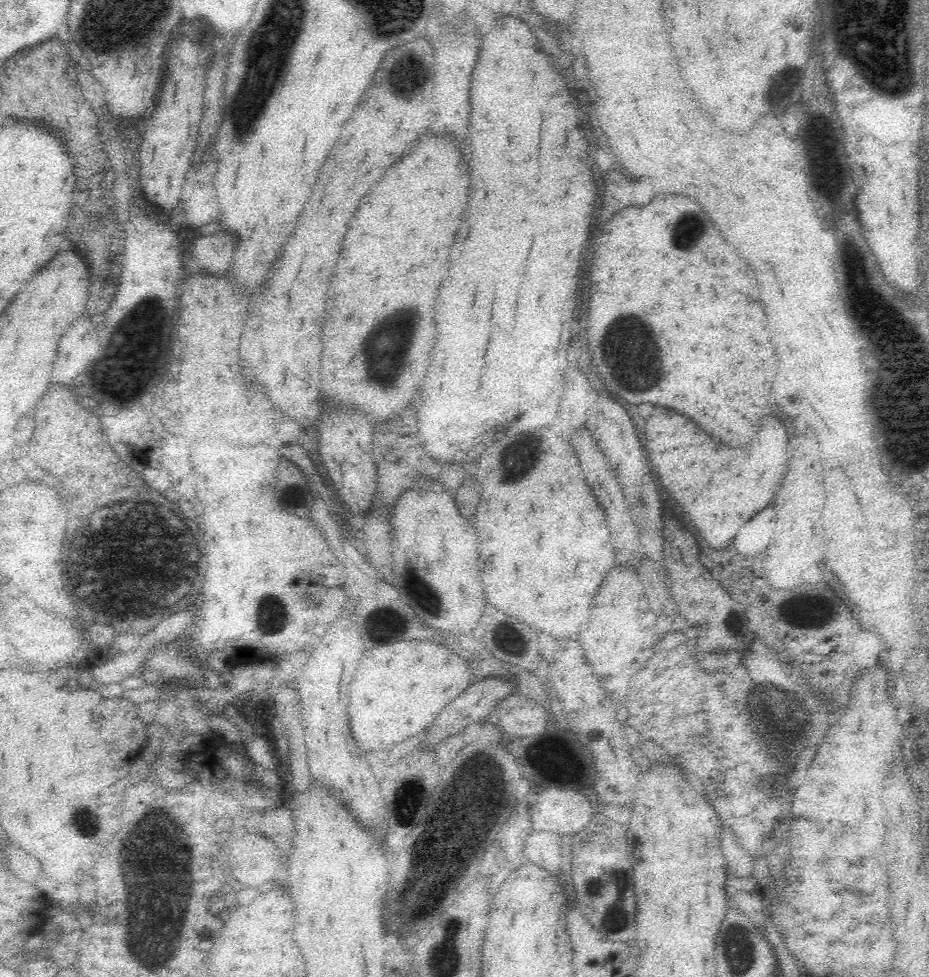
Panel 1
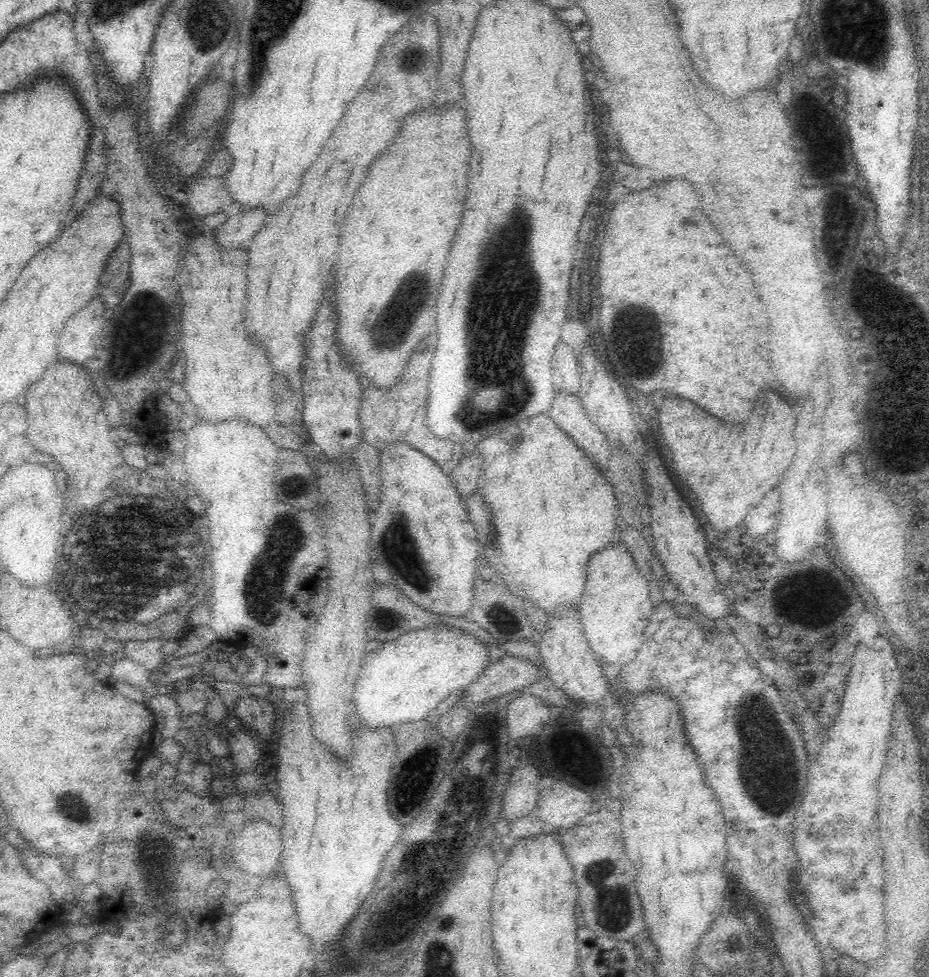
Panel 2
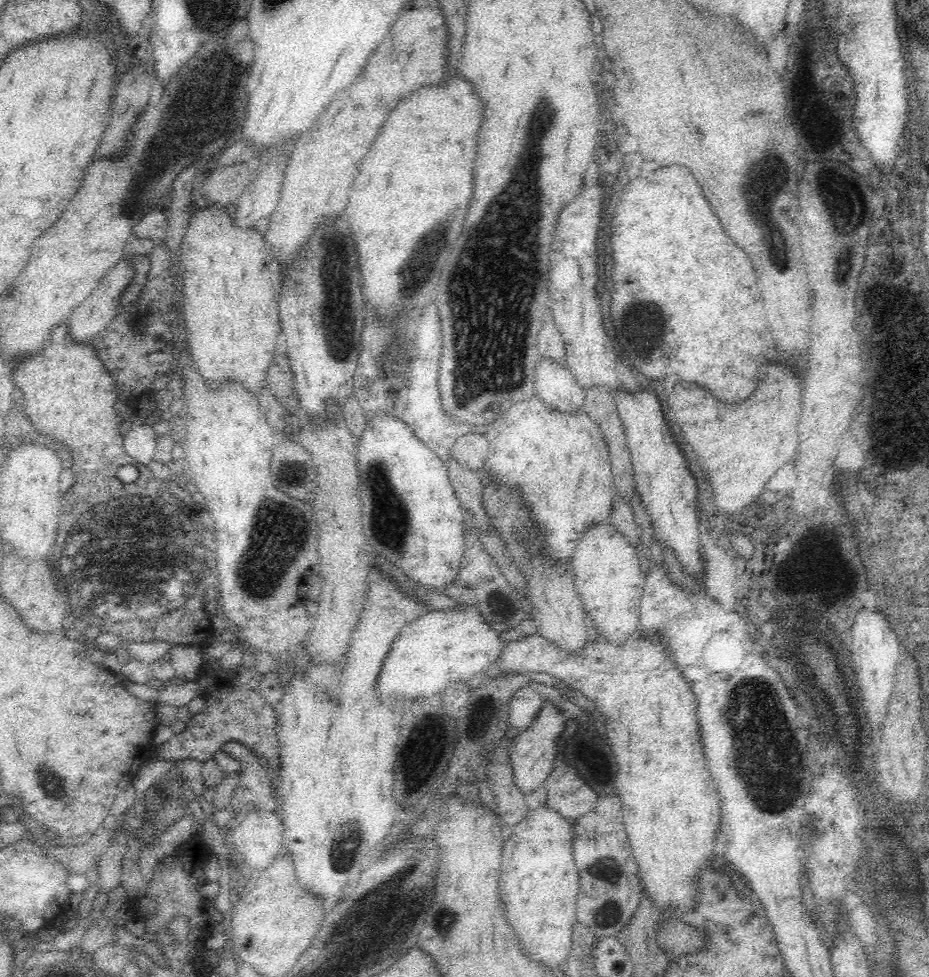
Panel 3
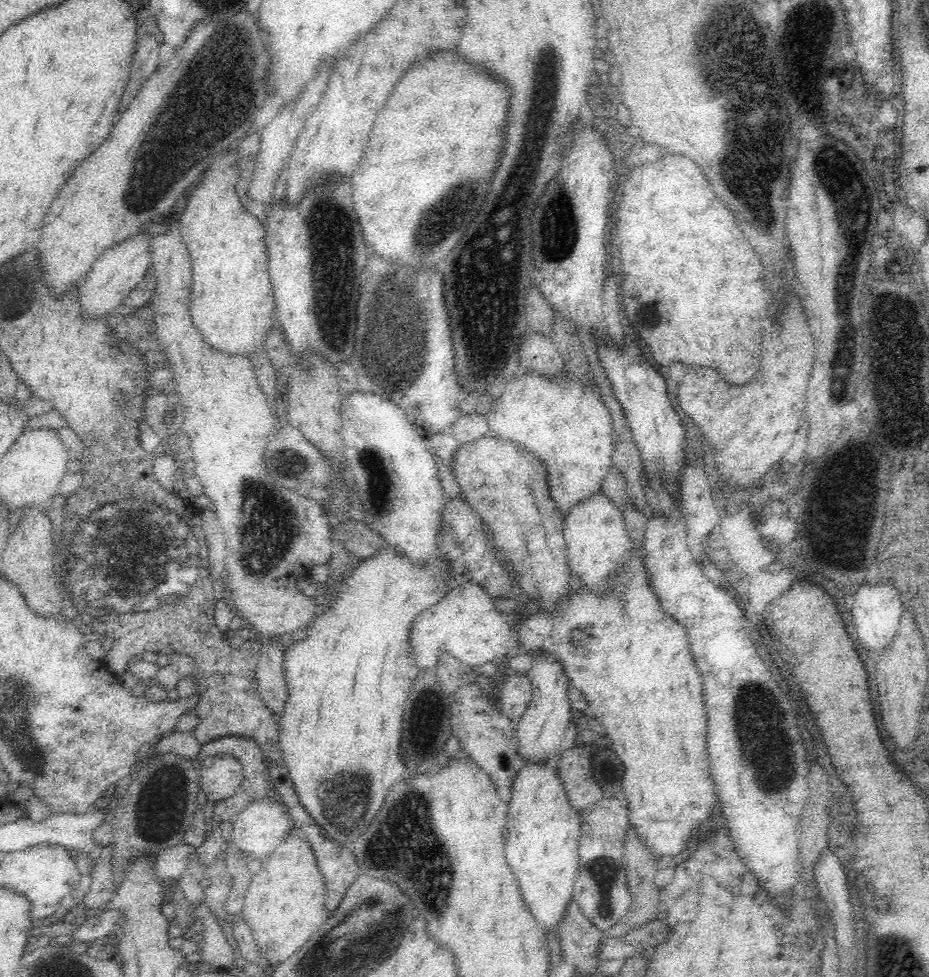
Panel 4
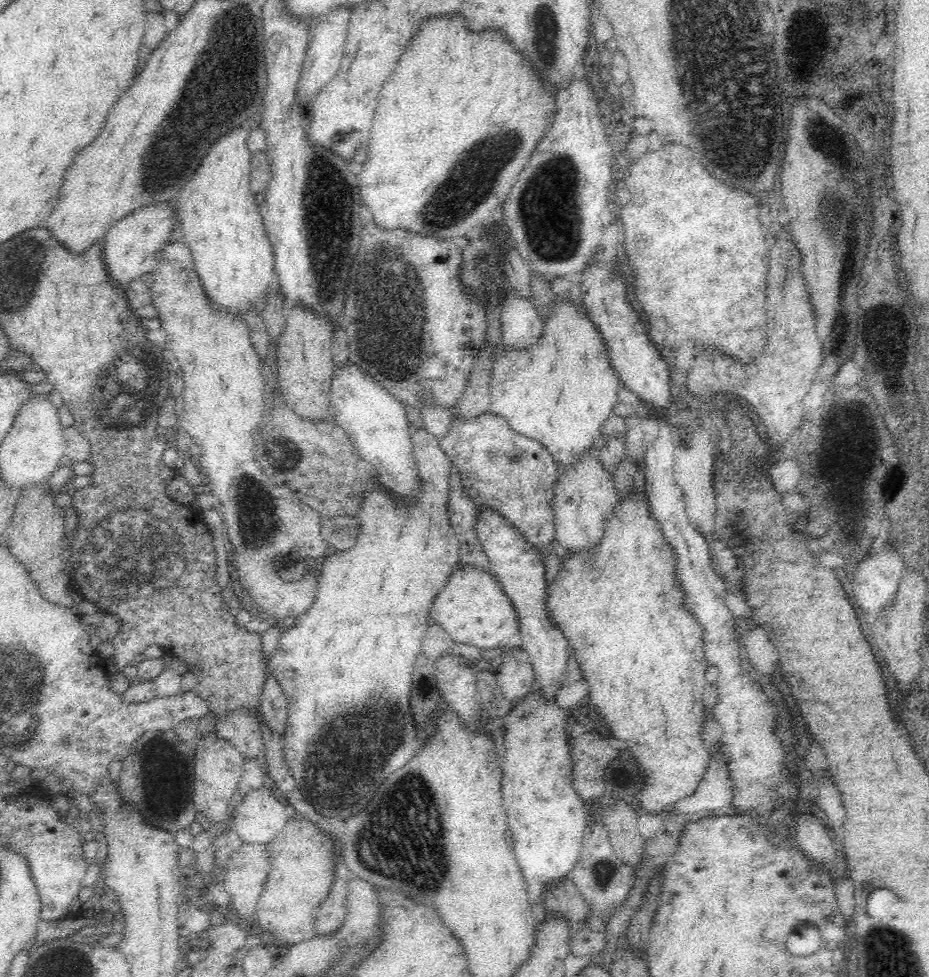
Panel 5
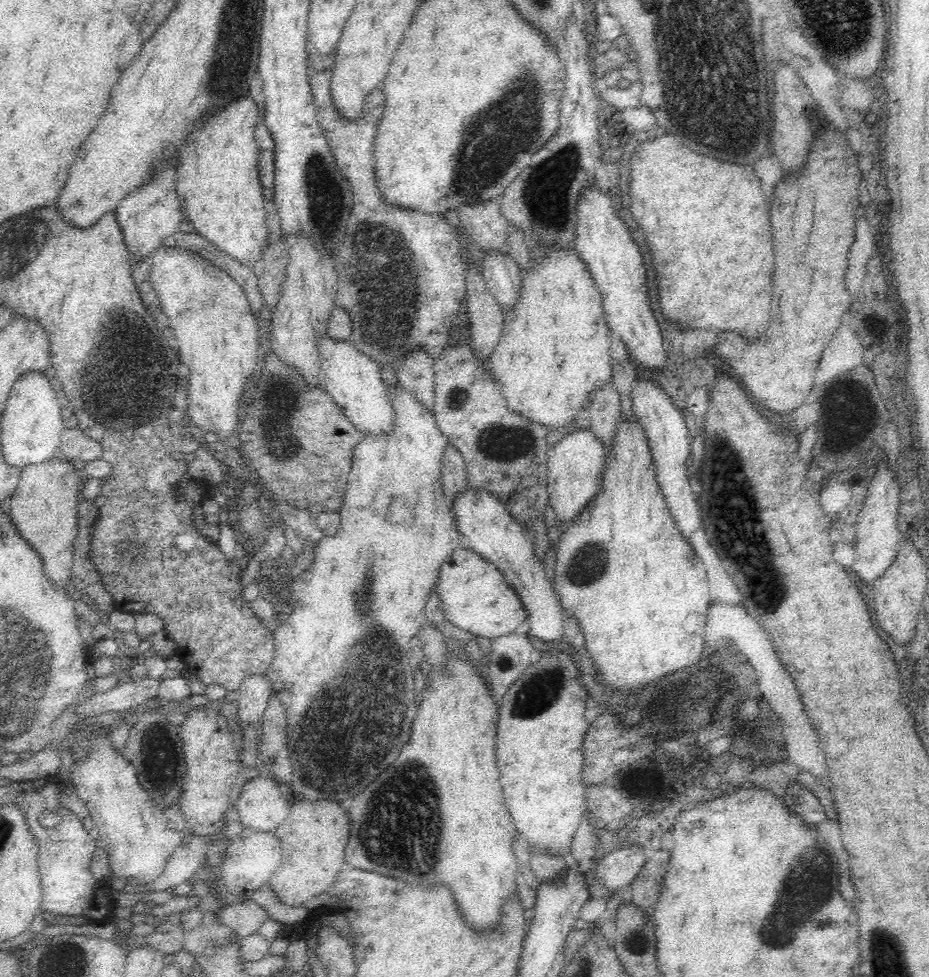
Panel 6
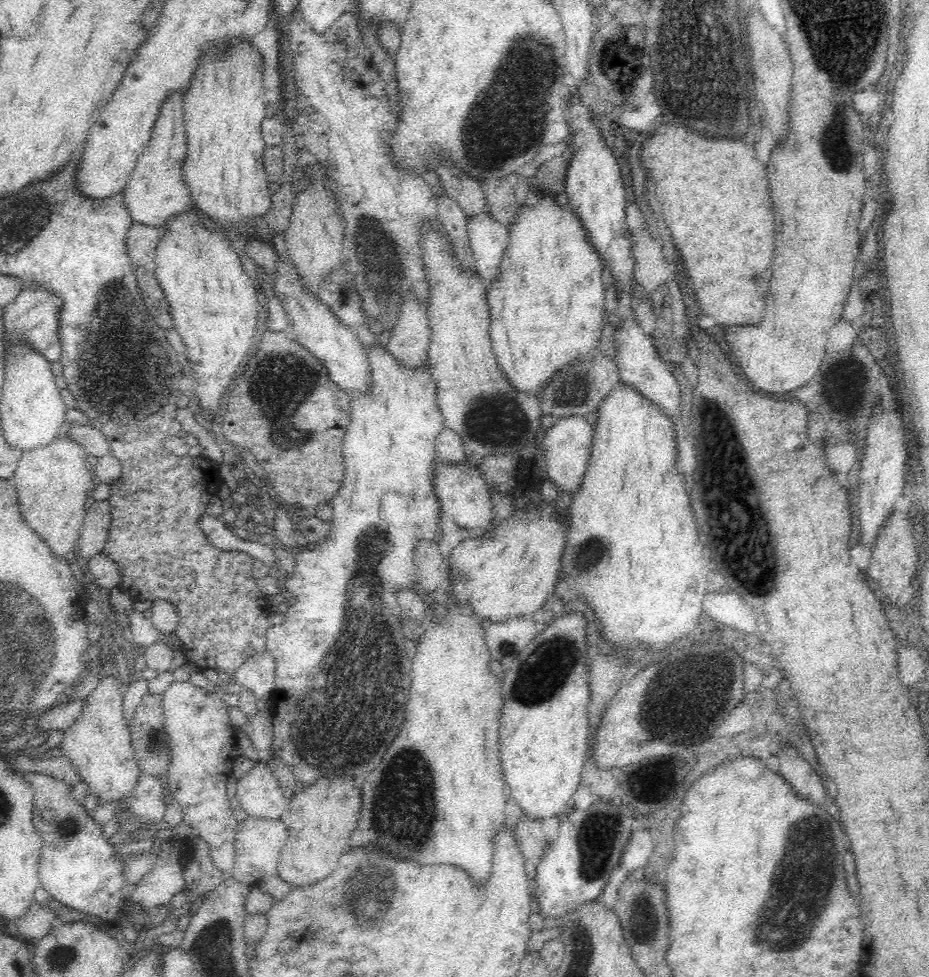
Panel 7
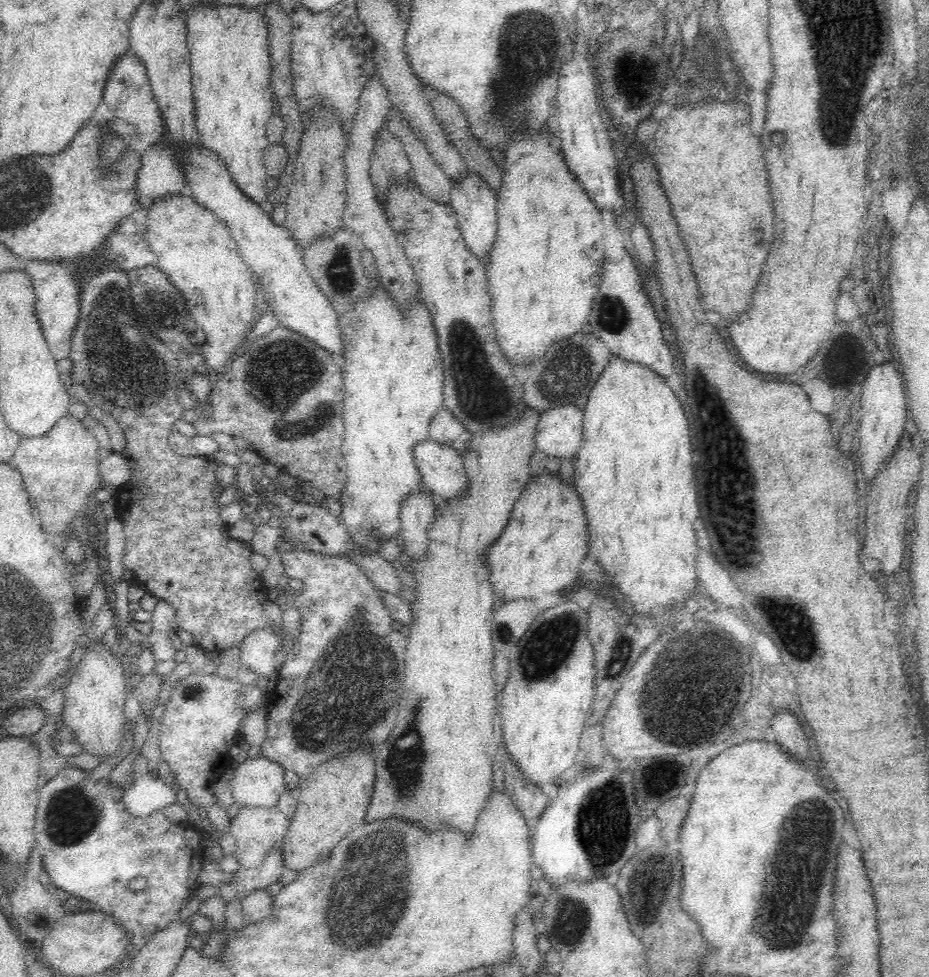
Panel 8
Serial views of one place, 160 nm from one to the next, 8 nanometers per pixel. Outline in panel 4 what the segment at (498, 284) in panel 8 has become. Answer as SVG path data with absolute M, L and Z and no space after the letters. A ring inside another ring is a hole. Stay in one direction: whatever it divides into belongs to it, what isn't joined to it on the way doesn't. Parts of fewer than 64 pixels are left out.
M523 374L520 378L510 381L503 393L500 402L493 404L487 415L488 436L494 439L508 439L544 463L548 472L548 495L558 505L564 522L569 510L596 493L602 493L602 480L612 468L612 452L615 445L610 412L598 395L596 386L583 386L574 382L570 376L566 380L551 380L539 374Z

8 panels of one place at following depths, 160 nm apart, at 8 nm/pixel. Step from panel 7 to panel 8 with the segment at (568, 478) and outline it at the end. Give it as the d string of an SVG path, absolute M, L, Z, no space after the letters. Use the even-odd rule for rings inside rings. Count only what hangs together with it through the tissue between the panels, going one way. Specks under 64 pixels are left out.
M554 406L546 412L542 412L537 424L534 442L536 450L544 452L550 458L556 458L560 464L566 460L575 458L580 443L583 439L583 412L577 406Z

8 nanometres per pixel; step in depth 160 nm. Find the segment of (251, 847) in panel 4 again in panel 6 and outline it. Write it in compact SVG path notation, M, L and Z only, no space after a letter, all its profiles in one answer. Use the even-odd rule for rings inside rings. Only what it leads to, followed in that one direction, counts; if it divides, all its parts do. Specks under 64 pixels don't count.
M259 774L246 781L234 807L240 814L244 829L272 832L289 814L289 803L280 792L279 782L270 775Z

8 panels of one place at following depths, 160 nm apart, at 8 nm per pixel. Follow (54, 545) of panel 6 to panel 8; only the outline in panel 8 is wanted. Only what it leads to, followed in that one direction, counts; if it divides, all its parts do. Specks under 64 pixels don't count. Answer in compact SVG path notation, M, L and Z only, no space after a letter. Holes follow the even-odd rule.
M68 413L44 436L20 439L8 463L20 472L32 509L50 537L66 536L69 524L90 507L94 494L103 485L99 477L98 450L96 437Z

